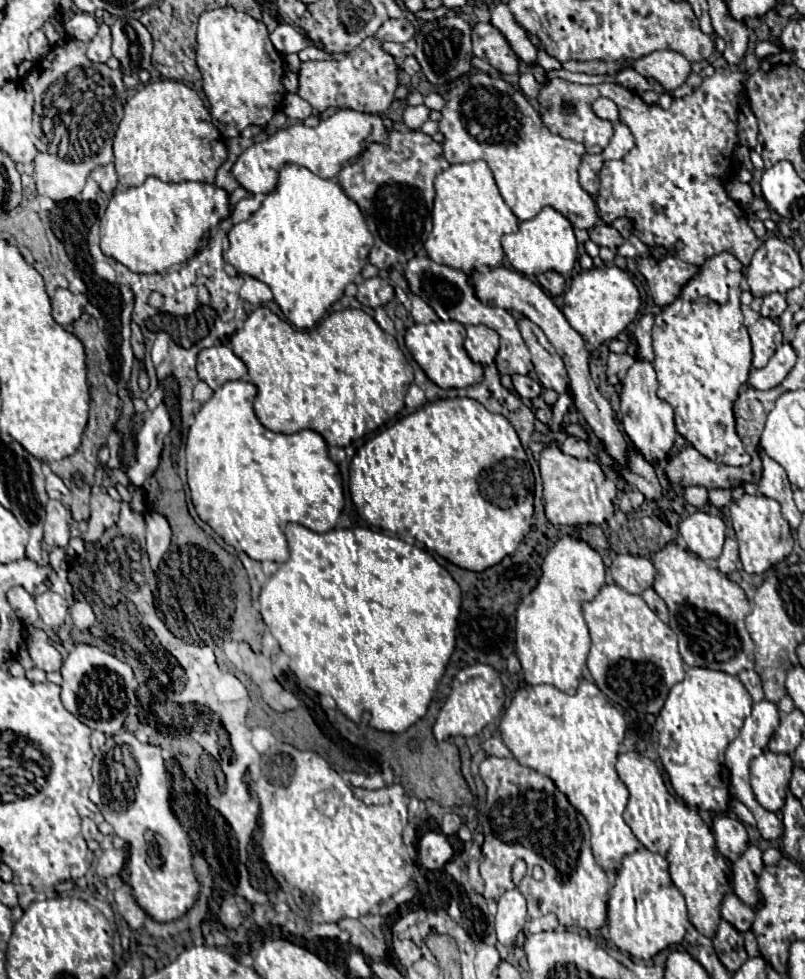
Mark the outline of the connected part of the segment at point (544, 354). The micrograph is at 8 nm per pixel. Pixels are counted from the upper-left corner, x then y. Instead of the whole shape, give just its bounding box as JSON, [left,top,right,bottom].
[518,318,568,394]

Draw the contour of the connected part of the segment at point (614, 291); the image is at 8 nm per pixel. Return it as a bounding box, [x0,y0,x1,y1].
[564,266,640,358]

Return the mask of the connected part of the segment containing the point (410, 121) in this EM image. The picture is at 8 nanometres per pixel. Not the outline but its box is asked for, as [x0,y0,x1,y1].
[404,104,430,130]

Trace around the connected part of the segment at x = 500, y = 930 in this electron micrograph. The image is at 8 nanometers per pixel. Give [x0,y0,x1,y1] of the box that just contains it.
[496,890,526,946]

